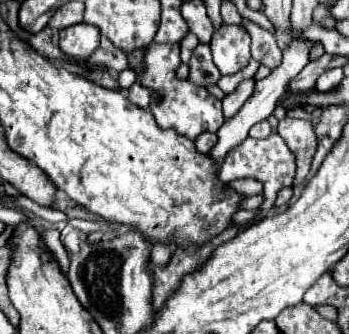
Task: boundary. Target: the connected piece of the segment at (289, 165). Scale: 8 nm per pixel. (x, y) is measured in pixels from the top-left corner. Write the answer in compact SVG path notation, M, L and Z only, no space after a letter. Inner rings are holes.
M271 134L265 140L253 140L253 138L243 140L243 144L239 144L239 148L233 148L233 152L227 154L227 160L223 160L221 170L219 170L219 178L223 182L231 182L237 178L255 178L255 180L263 182L265 202L261 206L261 214L257 216L257 220L261 220L273 212L277 192L285 186L291 186L293 174L295 174L295 156L291 154L291 150L287 148L287 144L281 140L279 134Z

